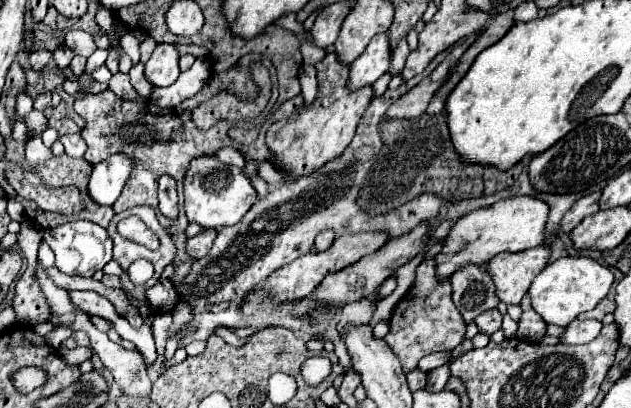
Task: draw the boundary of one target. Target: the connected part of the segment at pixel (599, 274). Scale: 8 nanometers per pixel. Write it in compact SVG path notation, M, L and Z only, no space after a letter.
M562 256L550 262L532 282L528 294L532 298L534 310L544 318L548 324L568 326L580 312L596 308L596 304L608 294L610 286L614 284L614 274L608 266L592 260L590 256Z

